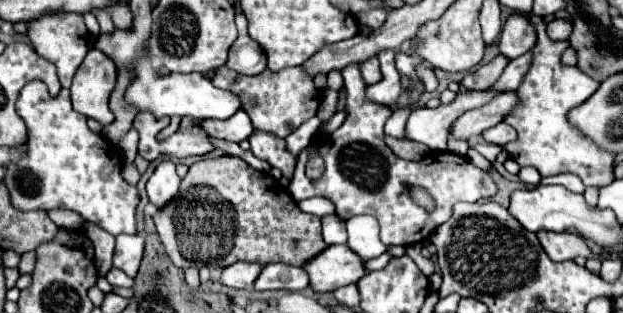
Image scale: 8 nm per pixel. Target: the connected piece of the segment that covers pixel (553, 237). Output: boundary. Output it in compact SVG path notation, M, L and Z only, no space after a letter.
M538 231L538 241L542 245L542 249L546 251L546 255L552 261L568 261L568 259L576 259L576 257L594 258L600 261L604 260L602 255L590 253L586 241L576 235L576 233L554 233L554 231Z

